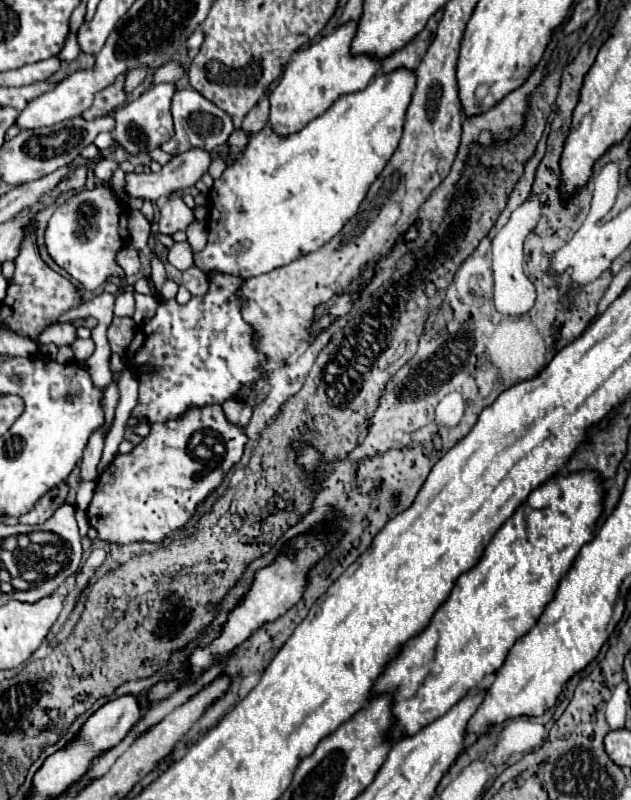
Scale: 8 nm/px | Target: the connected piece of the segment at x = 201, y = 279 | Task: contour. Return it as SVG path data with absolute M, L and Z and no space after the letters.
M189 268L183 272L183 286L193 294L193 296L203 296L209 290L209 282L205 274L199 268Z

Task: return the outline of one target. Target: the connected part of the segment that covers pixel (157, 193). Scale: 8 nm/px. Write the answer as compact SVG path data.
M187 150L179 156L173 156L161 172L157 174L127 174L127 192L135 198L145 198L155 202L161 196L171 196L173 192L193 186L211 166L213 152L209 150Z

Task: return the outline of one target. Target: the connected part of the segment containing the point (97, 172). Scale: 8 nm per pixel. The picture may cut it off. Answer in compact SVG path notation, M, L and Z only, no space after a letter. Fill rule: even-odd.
M101 158L97 164L95 164L95 168L93 168L93 176L95 176L95 180L99 180L99 182L109 182L111 180L111 176L113 176L113 172L117 170L117 162L113 162L113 160L109 160L109 158Z

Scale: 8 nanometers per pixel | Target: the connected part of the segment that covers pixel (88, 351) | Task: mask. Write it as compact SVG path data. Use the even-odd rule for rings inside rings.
M77 338L77 340L71 344L71 350L73 350L73 354L75 354L75 360L85 362L85 360L93 354L95 344L93 344L93 340L91 340L91 338L87 338L87 340Z

